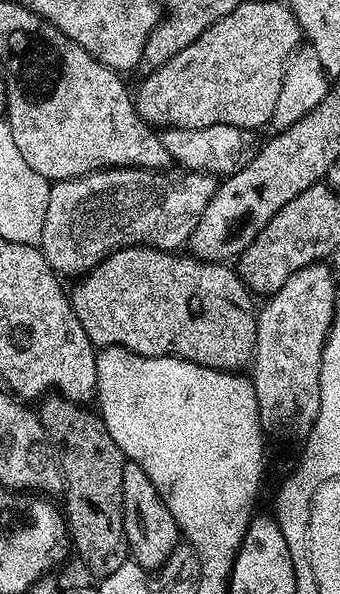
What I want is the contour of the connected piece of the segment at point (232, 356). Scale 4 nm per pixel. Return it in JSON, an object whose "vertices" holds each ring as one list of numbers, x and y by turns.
{"vertices":[[135,246,132,248,122,248,118,252,106,256,95,267,90,269,81,277,82,280,73,289,69,289,70,305,80,318,80,326,84,326,84,334,94,343,95,349,103,348,127,348,130,352,135,352,141,356,174,356,180,360,191,360,194,364,199,364,205,368,220,368,224,372,242,370,242,367,249,365,253,361,254,353,258,347,258,318,255,312,252,293,240,277,237,271,229,263,216,260,200,260,196,256,183,254,174,250,163,250,160,248,147,248,145,246]]}

